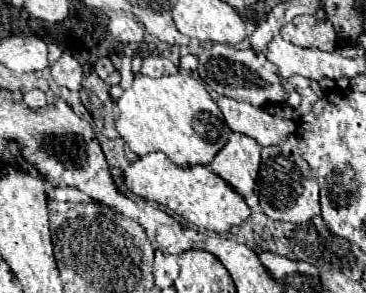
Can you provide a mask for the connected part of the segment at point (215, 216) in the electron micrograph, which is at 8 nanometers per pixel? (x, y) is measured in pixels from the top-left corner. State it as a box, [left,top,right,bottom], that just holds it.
[124,152,250,234]

